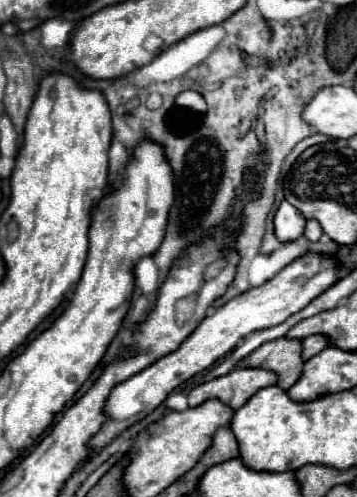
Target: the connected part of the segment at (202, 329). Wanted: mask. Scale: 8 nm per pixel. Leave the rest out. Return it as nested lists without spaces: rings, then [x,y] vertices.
[[[308,253],[308,255],[292,261],[288,267],[284,267],[276,277],[272,277],[264,285],[250,289],[250,291],[230,299],[226,305],[210,311],[198,323],[198,327],[180,343],[180,347],[176,351],[160,357],[158,361],[154,361],[146,369],[142,369],[140,373],[114,385],[114,389],[110,391],[110,397],[104,405],[106,419],[104,419],[100,431],[96,435],[92,435],[90,441],[86,443],[90,449],[90,457],[100,453],[124,429],[132,427],[134,423],[142,421],[148,413],[152,413],[168,397],[168,393],[172,389],[176,389],[180,383],[184,383],[192,375],[208,369],[214,361],[218,361],[228,351],[232,351],[234,345],[242,337],[246,337],[258,329],[280,325],[292,313],[304,309],[312,299],[316,299],[320,293],[324,293],[336,281],[338,281],[338,271],[336,271],[334,259],[318,255],[318,253]]]

